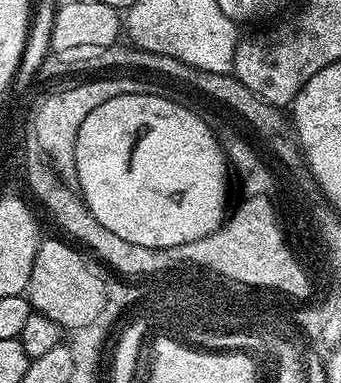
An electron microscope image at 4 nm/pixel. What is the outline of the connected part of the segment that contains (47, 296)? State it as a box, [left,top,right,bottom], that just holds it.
[26,238,110,333]

